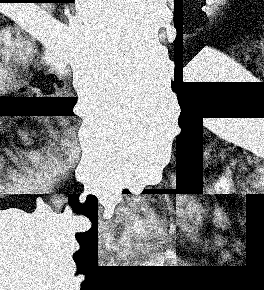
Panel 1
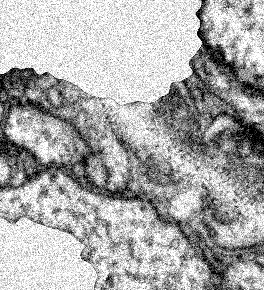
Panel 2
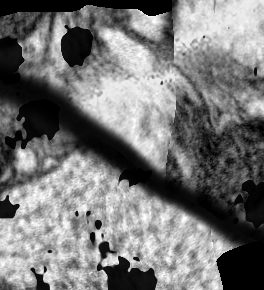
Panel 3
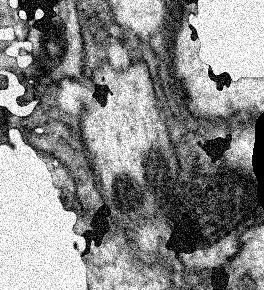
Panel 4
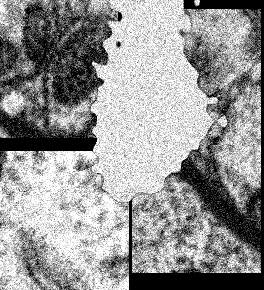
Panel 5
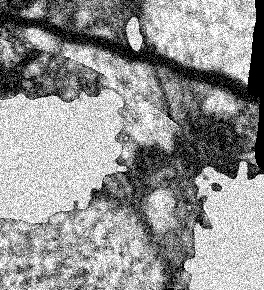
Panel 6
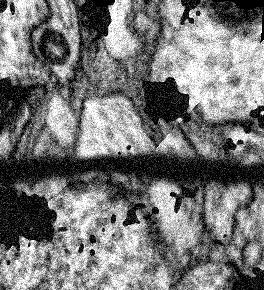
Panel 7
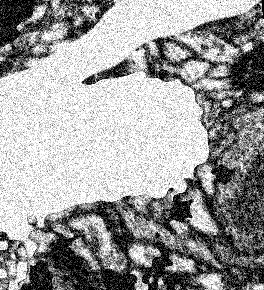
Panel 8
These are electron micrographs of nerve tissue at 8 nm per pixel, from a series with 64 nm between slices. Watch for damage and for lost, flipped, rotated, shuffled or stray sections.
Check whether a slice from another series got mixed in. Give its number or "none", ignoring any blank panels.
8

